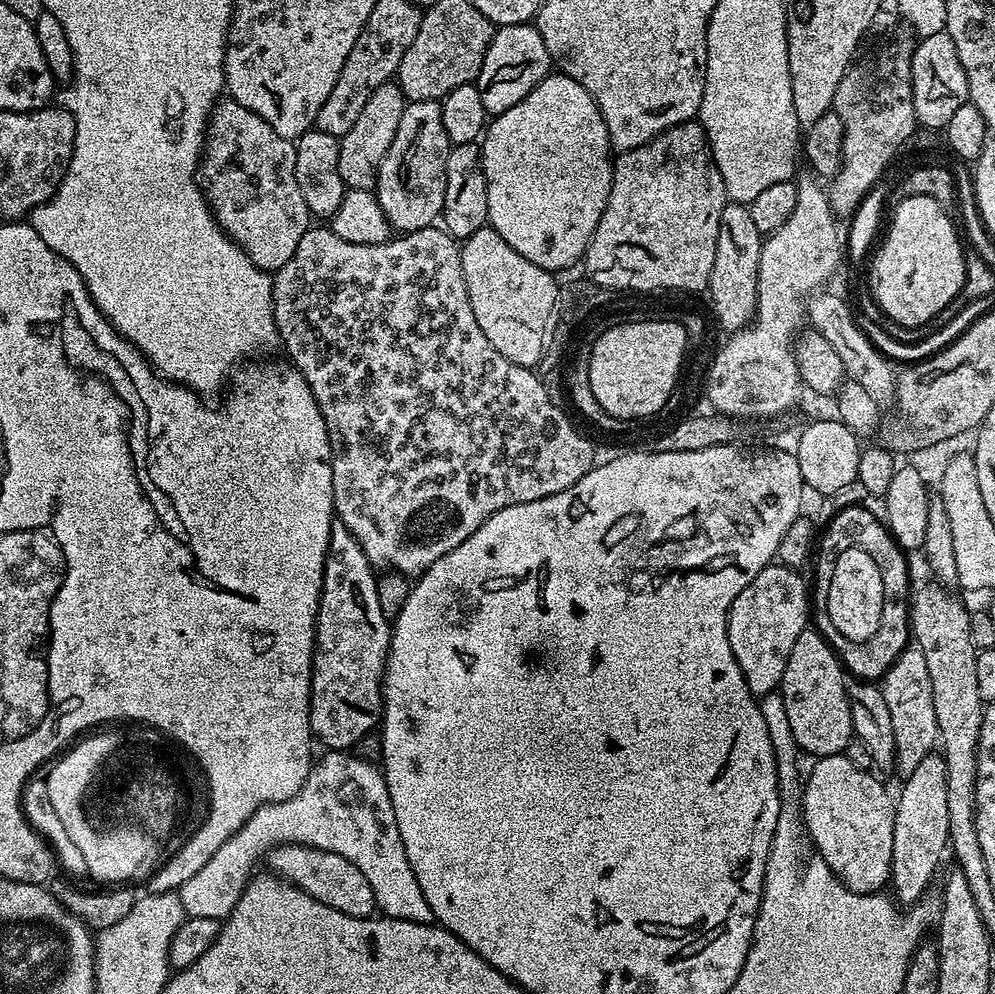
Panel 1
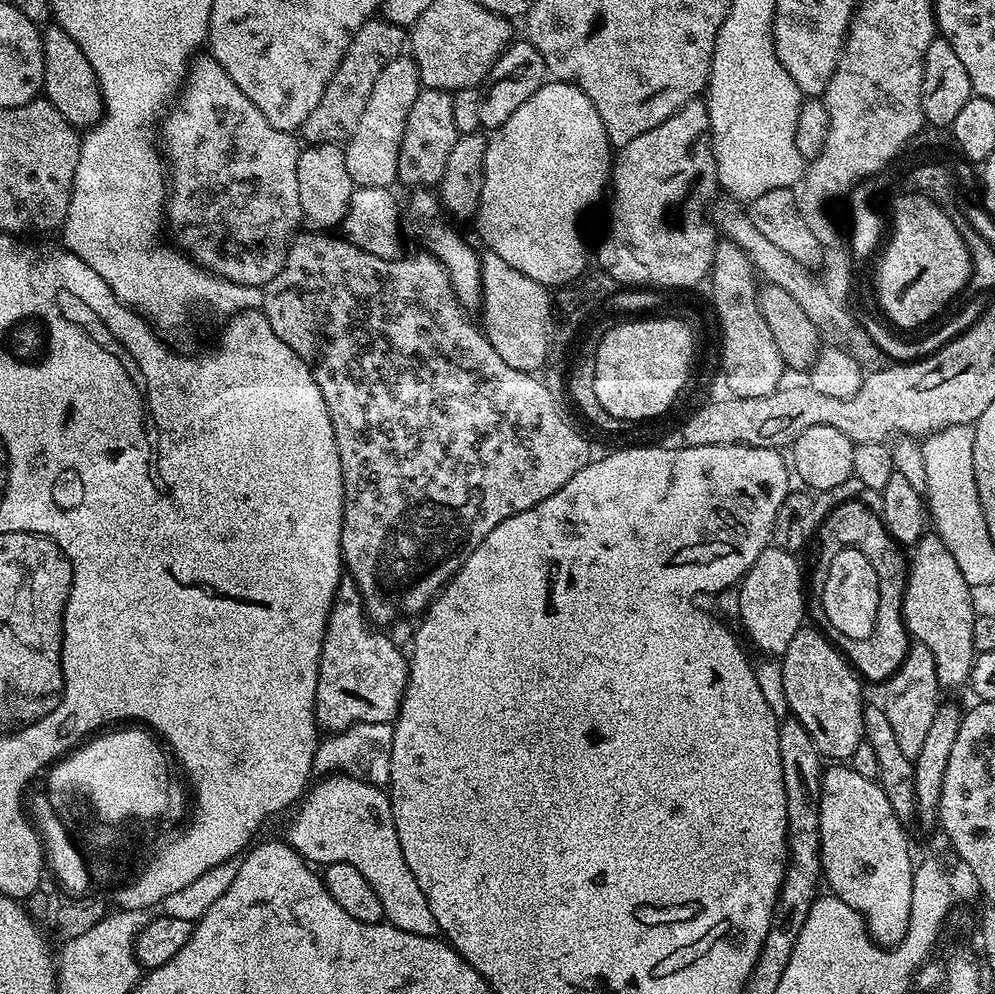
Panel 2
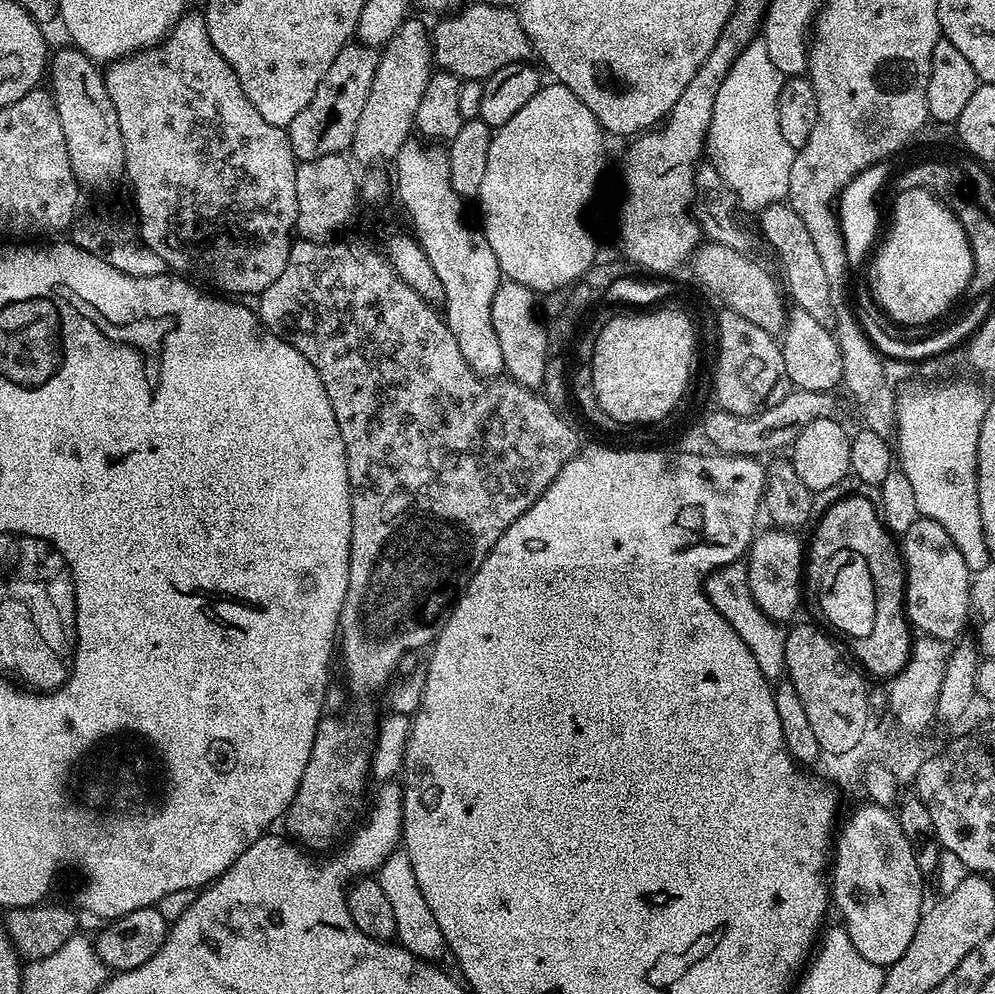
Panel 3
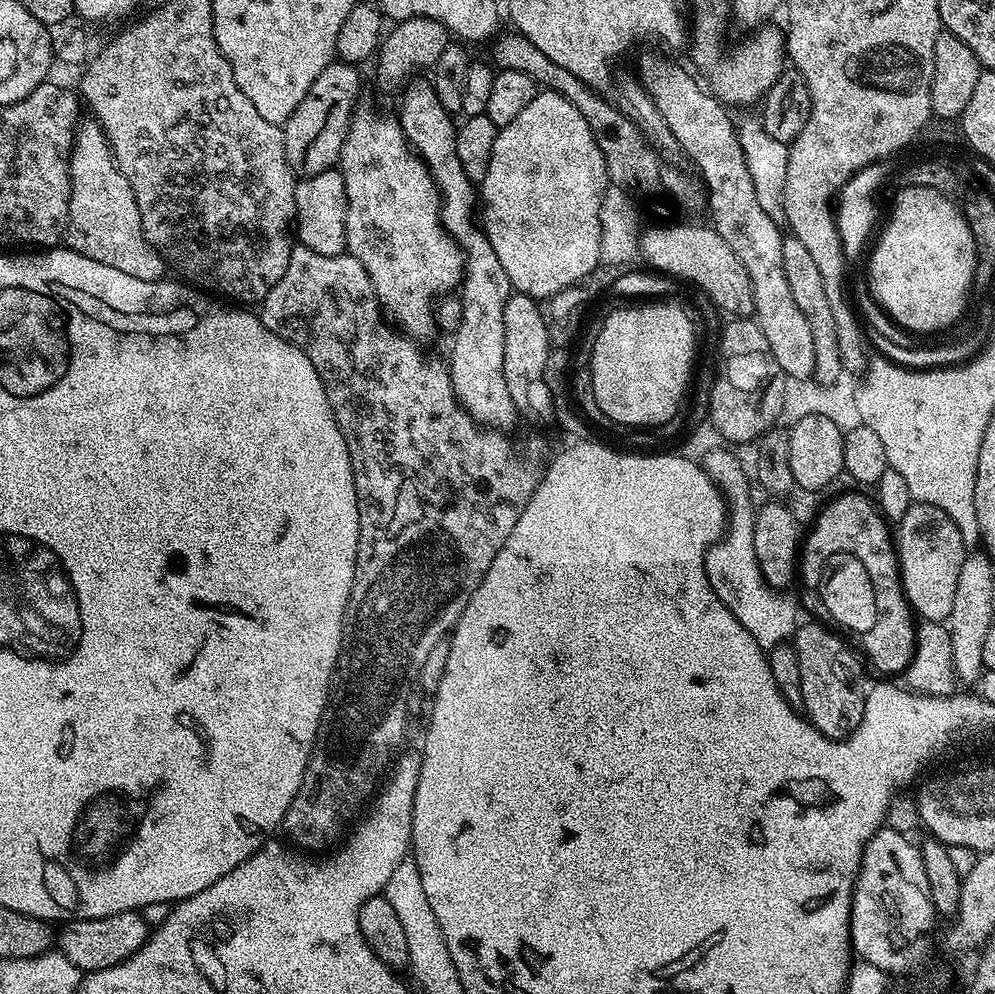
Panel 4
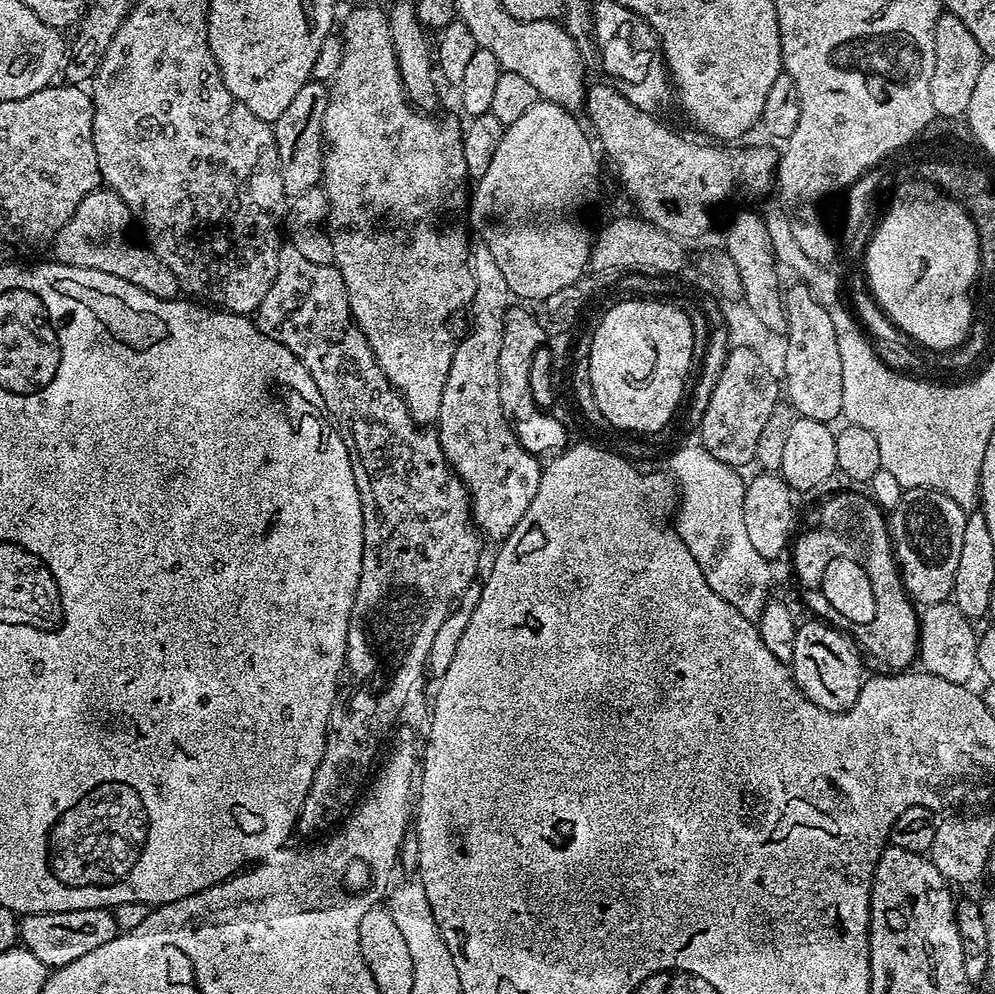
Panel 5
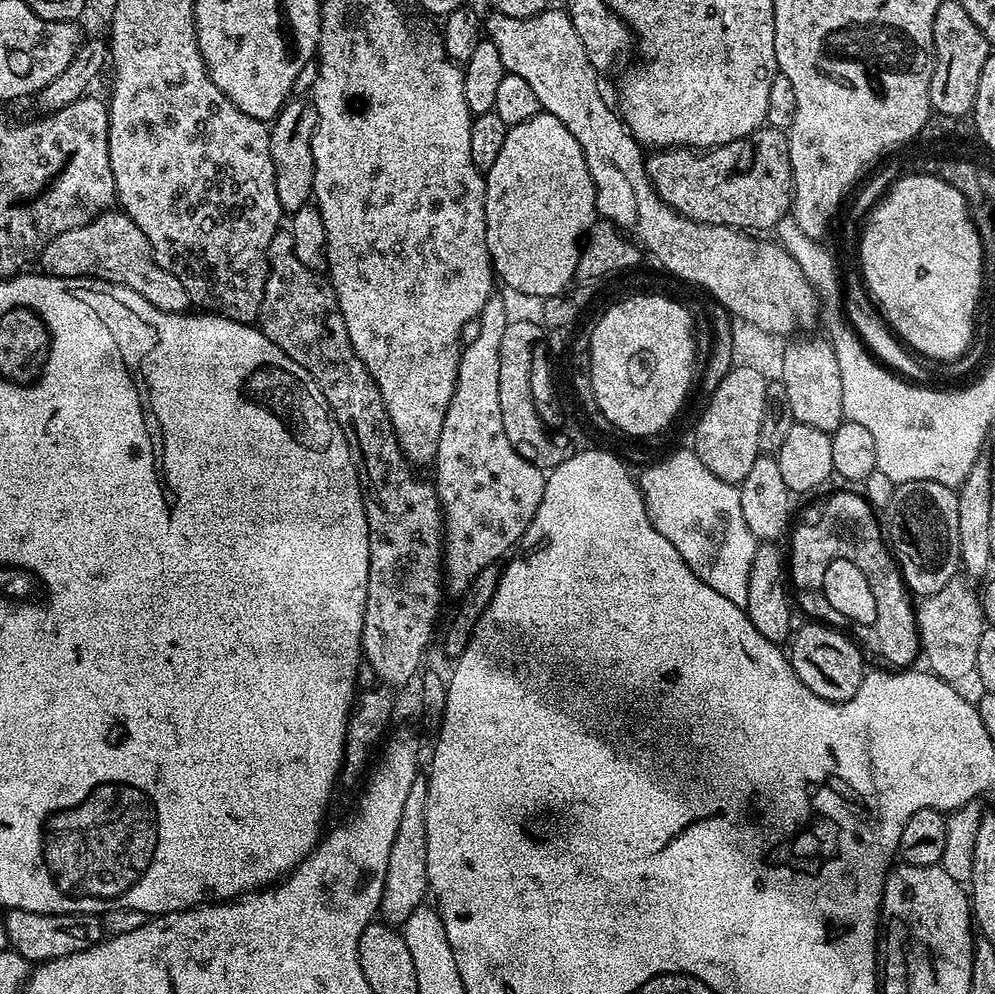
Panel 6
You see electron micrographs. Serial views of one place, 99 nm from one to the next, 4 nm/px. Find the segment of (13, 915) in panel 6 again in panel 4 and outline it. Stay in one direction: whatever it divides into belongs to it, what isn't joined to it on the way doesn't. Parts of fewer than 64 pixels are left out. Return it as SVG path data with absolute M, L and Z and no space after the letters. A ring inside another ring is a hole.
M136 910L110 914L102 918L70 920L61 928L64 929L58 932L58 951L70 958L70 962L74 962L74 966L78 966L84 974L118 966L118 962L133 956L147 942L150 935L150 925Z

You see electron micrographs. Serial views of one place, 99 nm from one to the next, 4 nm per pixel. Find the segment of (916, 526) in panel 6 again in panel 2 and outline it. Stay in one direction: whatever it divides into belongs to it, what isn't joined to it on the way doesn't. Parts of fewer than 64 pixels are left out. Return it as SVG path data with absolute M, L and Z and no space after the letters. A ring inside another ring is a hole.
M925 534L910 552L908 585L904 595L904 623L911 639L926 646L934 654L941 689L964 688L968 683L970 666L976 656L974 650L974 618L971 590L962 578L962 570L954 563L946 542L935 534Z

